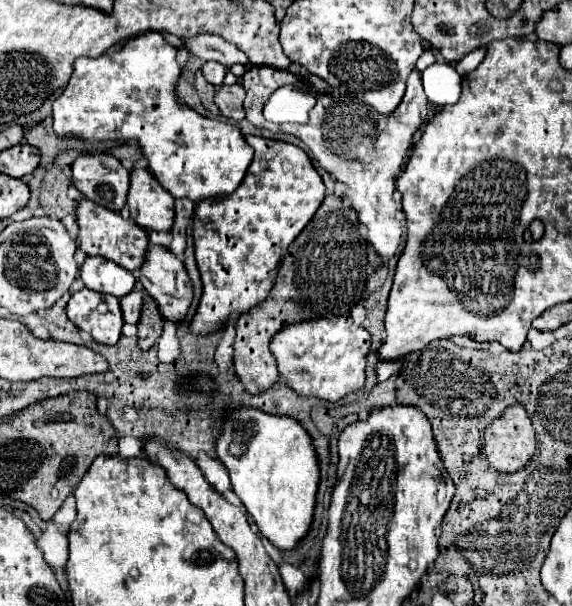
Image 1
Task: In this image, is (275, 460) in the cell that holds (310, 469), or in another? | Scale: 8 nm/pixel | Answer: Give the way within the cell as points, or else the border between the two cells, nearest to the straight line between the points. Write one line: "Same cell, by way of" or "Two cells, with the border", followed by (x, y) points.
Same cell, by way of (293, 464)

